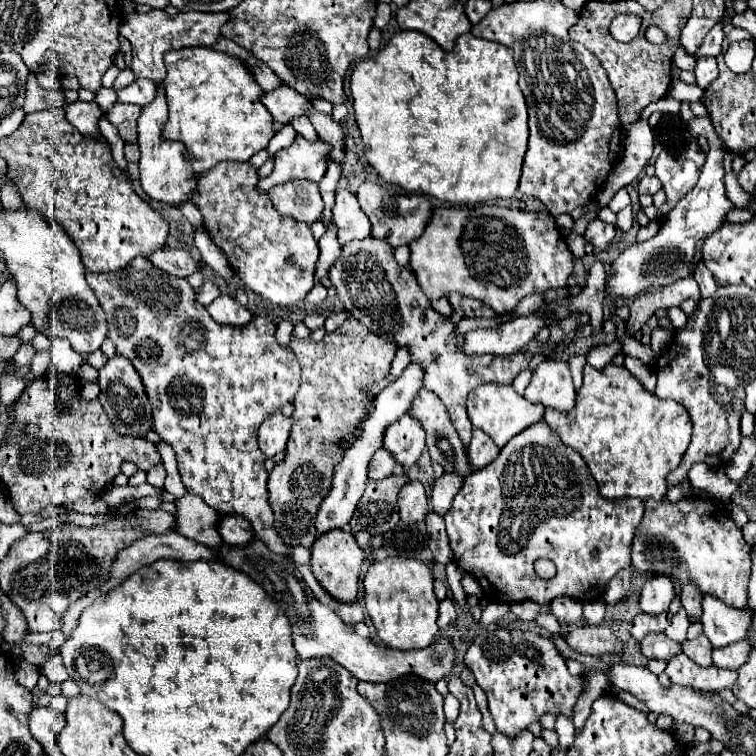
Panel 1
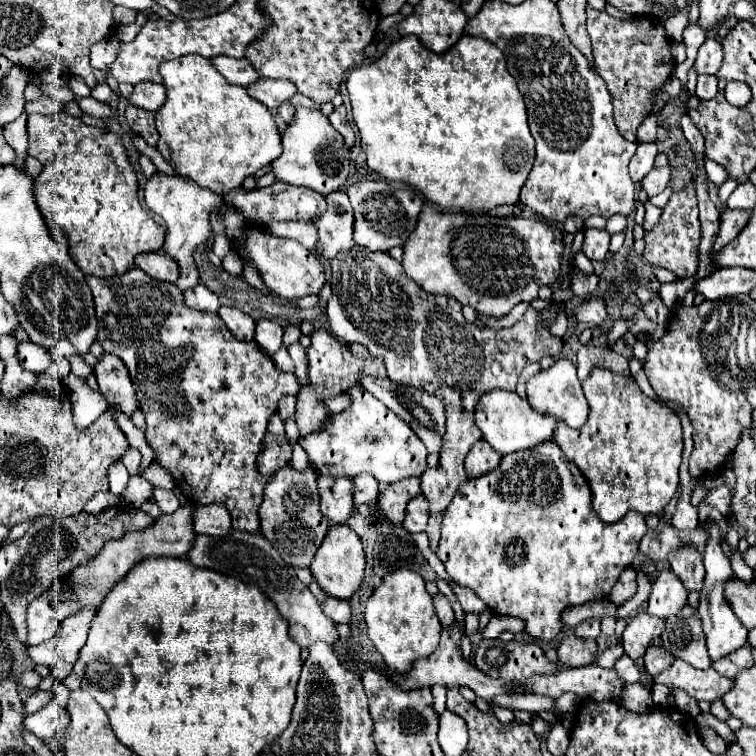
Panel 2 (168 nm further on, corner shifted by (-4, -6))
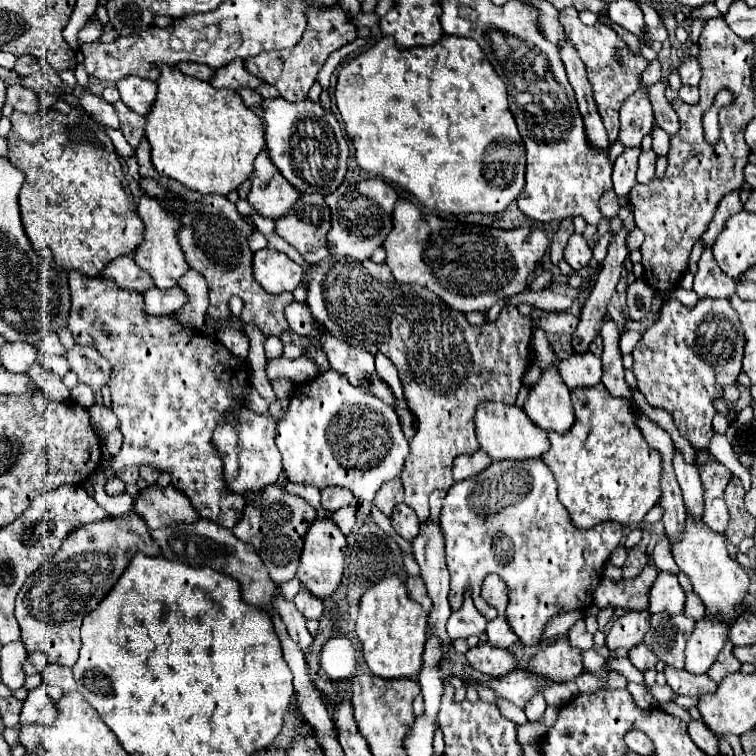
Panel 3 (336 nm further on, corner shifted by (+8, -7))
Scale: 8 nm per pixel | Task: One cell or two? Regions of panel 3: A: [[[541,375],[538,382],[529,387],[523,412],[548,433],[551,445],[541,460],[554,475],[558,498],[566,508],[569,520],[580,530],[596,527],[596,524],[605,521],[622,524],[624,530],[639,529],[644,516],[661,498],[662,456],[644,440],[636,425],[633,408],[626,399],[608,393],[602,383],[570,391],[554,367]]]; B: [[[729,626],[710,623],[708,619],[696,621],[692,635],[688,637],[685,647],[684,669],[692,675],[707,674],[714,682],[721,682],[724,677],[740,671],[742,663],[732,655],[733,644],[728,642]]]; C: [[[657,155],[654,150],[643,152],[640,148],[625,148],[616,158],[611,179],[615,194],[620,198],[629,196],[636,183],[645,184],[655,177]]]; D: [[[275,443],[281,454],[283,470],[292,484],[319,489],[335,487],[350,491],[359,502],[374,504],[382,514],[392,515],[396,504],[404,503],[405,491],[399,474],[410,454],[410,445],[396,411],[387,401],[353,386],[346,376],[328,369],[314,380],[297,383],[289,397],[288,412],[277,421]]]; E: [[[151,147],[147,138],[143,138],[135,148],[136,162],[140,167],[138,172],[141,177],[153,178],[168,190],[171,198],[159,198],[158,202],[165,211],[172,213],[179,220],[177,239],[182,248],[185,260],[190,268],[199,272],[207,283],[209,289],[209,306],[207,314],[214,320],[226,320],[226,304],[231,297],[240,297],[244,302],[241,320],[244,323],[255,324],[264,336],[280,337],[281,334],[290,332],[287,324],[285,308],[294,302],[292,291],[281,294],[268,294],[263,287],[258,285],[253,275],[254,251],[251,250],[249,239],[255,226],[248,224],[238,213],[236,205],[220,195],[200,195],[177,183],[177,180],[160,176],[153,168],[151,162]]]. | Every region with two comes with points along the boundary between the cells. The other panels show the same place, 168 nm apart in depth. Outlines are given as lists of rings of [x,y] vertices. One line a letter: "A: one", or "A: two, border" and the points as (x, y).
A: two, border (571, 391), (570, 400), (574, 415), (571, 427), (563, 433), (552, 430), (547, 432)
B: two, border (727, 641), (715, 657), (707, 673)
C: two, border (642, 151), (638, 156), (636, 166), (637, 182)
D: two, border (398, 477), (392, 477), (384, 481), (375, 492), (372, 503)
E: one

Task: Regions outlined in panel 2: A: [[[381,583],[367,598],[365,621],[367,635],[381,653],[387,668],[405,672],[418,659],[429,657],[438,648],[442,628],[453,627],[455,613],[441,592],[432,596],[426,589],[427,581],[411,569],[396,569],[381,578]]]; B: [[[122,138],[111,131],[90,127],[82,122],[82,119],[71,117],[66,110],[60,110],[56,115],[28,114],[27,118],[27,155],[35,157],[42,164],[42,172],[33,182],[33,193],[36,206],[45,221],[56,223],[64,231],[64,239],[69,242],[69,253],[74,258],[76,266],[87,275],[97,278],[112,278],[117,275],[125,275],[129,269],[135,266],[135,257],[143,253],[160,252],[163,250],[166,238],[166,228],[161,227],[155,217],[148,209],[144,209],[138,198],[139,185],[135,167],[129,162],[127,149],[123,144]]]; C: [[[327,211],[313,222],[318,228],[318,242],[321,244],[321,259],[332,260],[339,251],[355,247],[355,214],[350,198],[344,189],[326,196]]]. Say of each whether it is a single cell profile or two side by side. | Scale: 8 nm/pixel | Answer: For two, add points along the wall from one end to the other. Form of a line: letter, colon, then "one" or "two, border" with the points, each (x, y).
A: two, border (433, 596), (432, 604), (437, 618), (443, 627)
B: one
C: one

